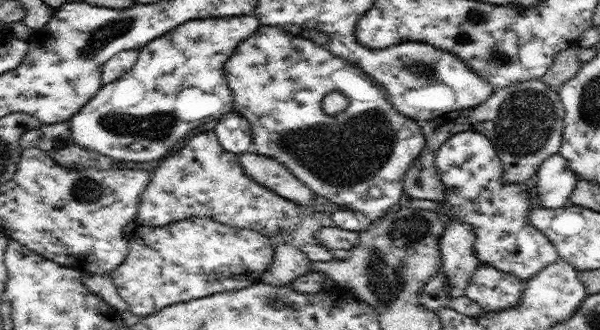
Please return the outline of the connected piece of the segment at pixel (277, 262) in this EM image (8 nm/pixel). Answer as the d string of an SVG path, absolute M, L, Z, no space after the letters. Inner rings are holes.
M291 241L276 244L273 263L261 274L261 282L271 285L291 284L299 276L319 272L311 267L310 259Z

